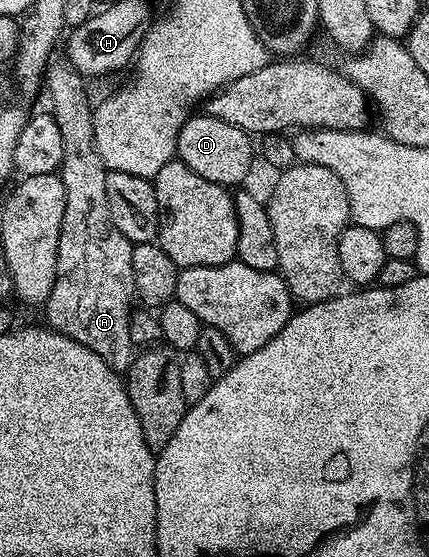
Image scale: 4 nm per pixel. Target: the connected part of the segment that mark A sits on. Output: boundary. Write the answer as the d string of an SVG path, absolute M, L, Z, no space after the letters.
M67 61L47 64L45 89L47 85L47 95L51 98L49 113L58 122L63 141L63 166L57 173L65 185L65 217L61 221L61 237L57 245L57 273L45 304L45 323L50 330L59 331L93 349L93 353L97 353L97 357L101 357L101 361L105 361L113 370L126 373L137 354L135 342L129 337L129 321L137 299L133 281L133 244L125 237L125 233L121 233L121 229L117 229L117 225L113 225L113 217L109 213L109 197L105 197L108 169L101 161L101 153L97 153L95 148L93 103L87 100L83 83L84 76Z

